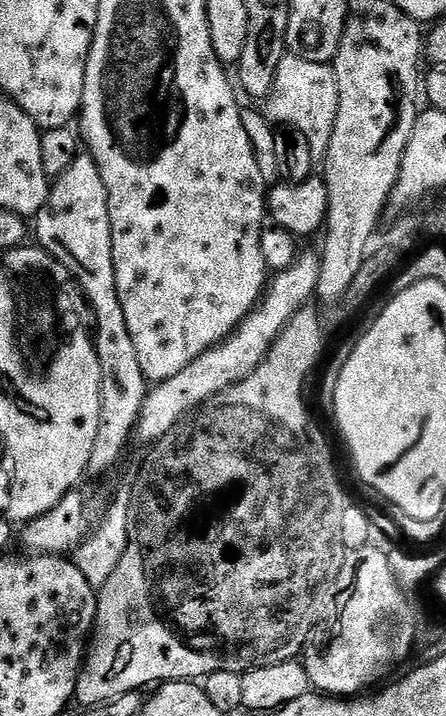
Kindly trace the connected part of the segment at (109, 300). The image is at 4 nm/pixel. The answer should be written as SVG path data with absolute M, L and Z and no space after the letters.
M82 154L74 158L70 170L51 181L46 202L34 217L34 240L66 266L69 277L84 291L96 315L94 343L98 366L102 366L102 402L98 438L94 438L88 472L100 476L119 462L128 439L133 439L150 381L142 374L142 366L138 366L138 350L134 350L130 330L126 330L126 314L122 314L122 302L118 302L106 182L102 182L92 156Z

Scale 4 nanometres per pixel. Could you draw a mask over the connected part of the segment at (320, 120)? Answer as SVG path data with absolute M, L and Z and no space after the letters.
M286 54L278 62L278 74L274 74L274 86L262 112L273 125L302 130L306 142L310 142L312 156L323 161L330 146L330 134L334 134L334 118L338 118L338 82L332 64L306 62L297 56Z

